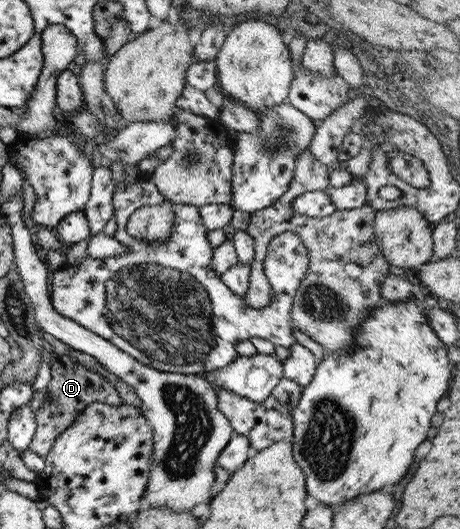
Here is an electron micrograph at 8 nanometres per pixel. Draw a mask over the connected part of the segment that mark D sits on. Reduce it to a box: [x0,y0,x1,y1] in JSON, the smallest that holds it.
[27,352,122,457]

